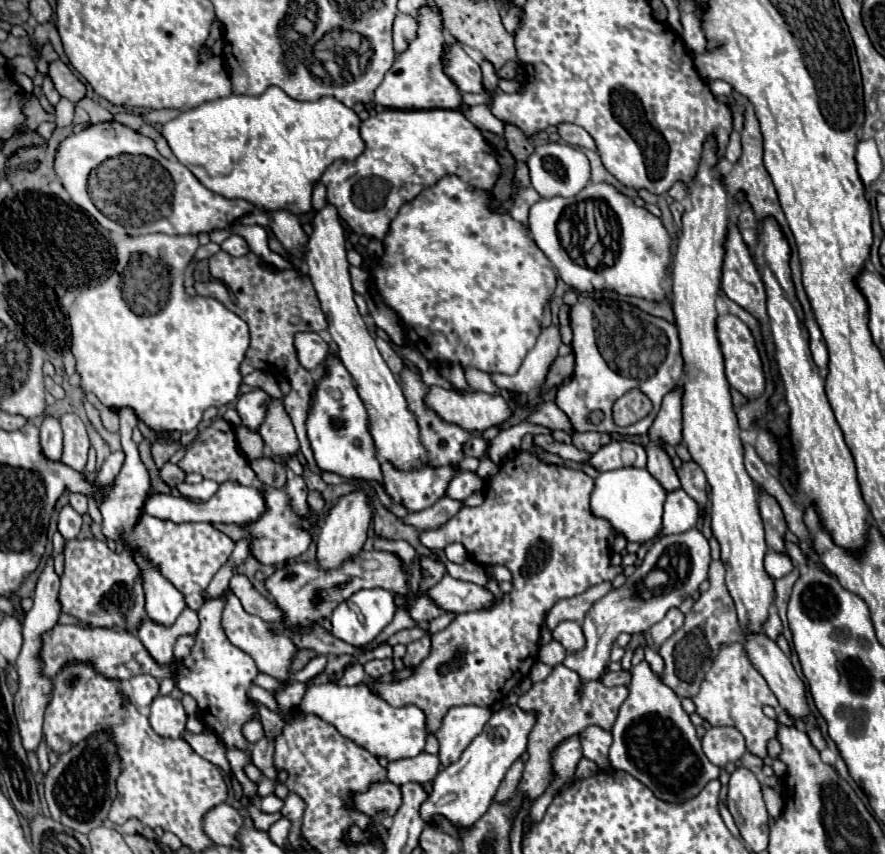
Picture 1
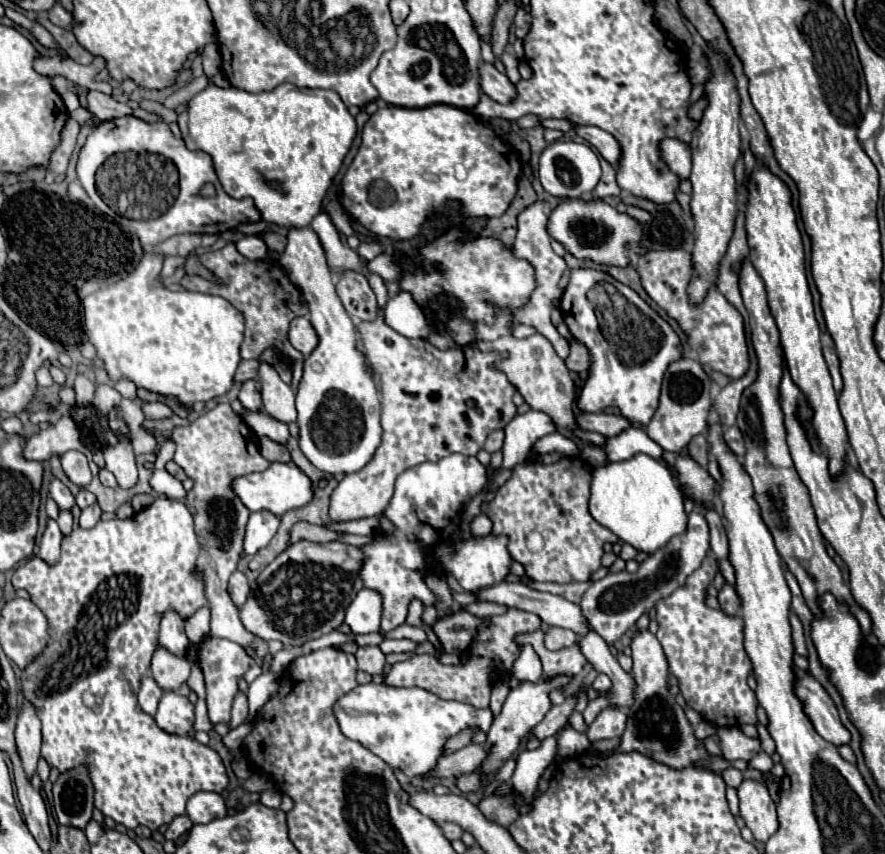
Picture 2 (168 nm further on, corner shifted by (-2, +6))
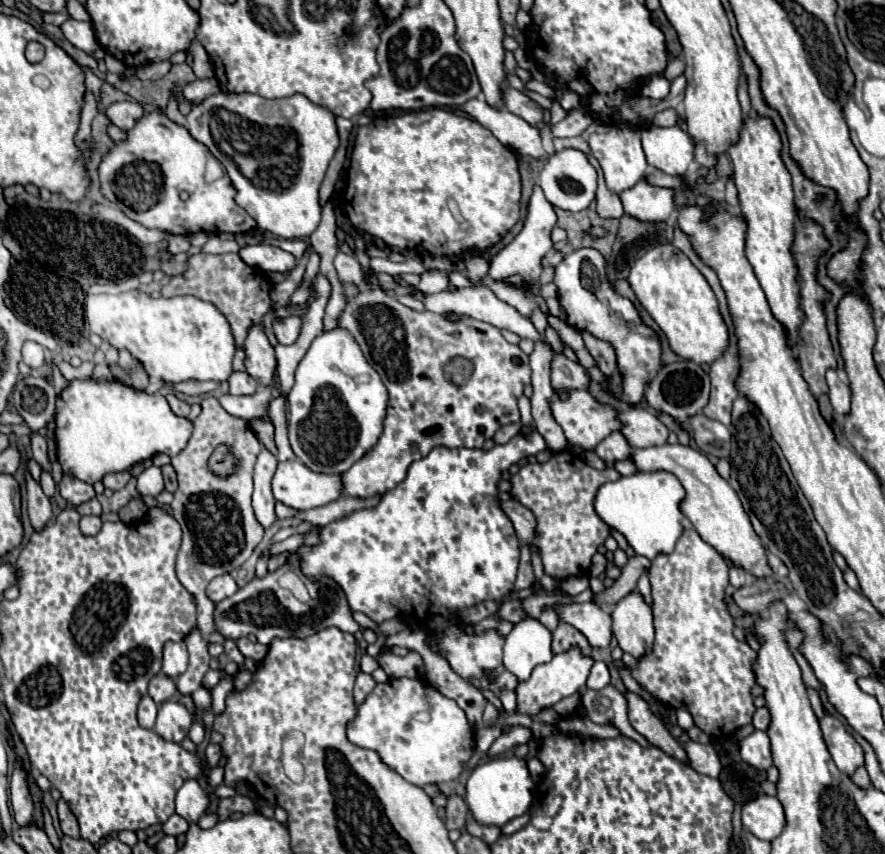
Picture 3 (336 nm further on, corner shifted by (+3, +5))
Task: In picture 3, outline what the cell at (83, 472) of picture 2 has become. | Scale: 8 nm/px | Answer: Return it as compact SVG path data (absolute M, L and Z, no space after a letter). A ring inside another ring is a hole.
M64 475L62 483L60 483L60 495L72 507L78 507L78 505L82 505L82 503L96 497L92 485L84 483L84 481L80 481L80 479L72 477L72 475Z

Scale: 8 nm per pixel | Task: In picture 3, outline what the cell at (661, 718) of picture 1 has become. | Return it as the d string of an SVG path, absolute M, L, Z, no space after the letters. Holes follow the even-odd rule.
M630 591L616 603L612 611L612 623L614 637L618 639L622 651L632 653L632 657L642 657L652 649L652 609L638 591Z

